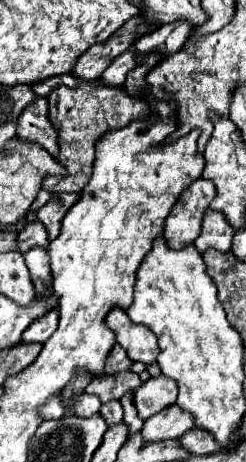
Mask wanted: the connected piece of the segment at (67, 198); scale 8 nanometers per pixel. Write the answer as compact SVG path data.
M57 193L45 207L41 207L37 211L39 221L45 225L45 229L49 233L49 241L53 241L59 235L59 227L61 227L63 215L67 213L67 209L77 199L79 199L79 195L75 195L75 193Z

